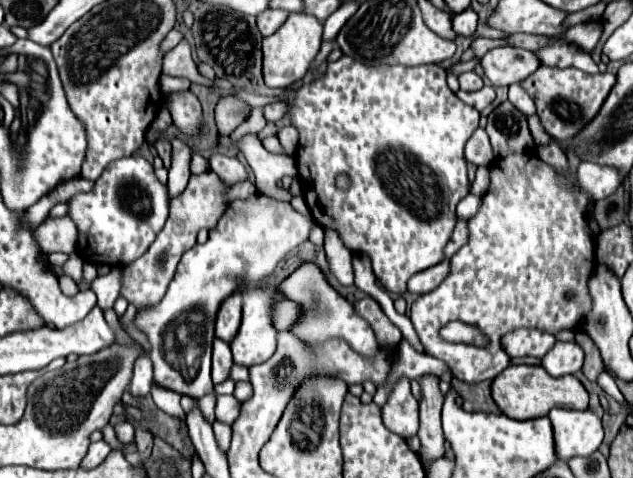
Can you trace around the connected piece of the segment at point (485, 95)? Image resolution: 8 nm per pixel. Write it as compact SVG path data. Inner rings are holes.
M482 87L480 91L476 93L464 93L464 91L458 91L456 93L458 99L470 107L474 107L476 111L482 111L486 109L492 101L494 101L494 89L492 87Z

